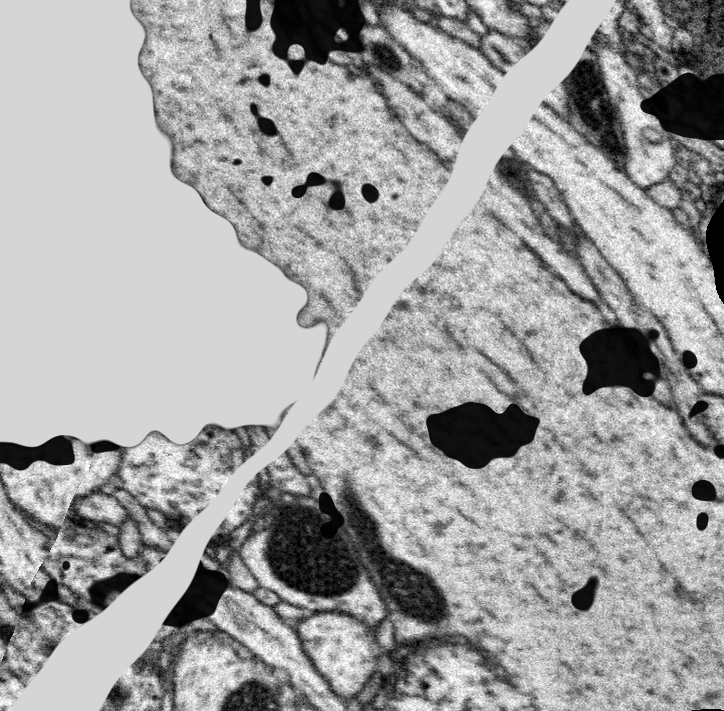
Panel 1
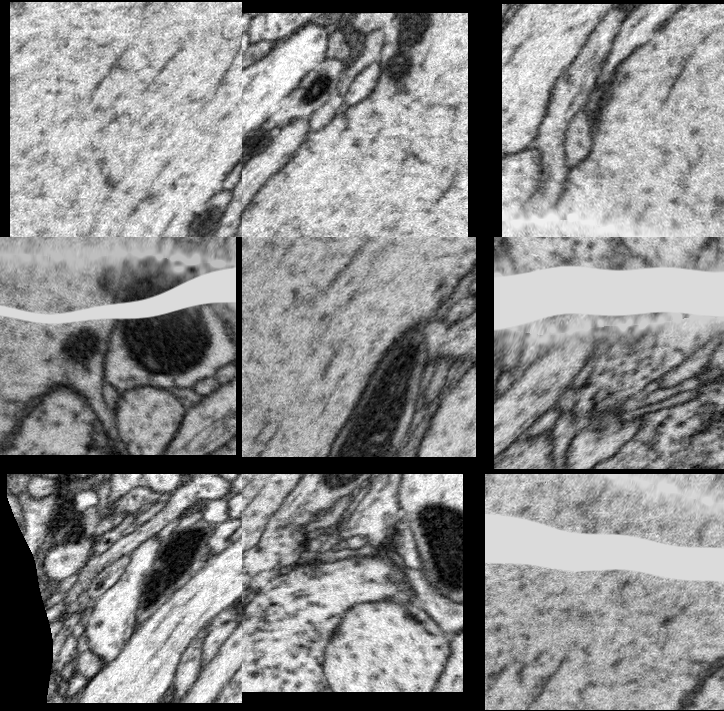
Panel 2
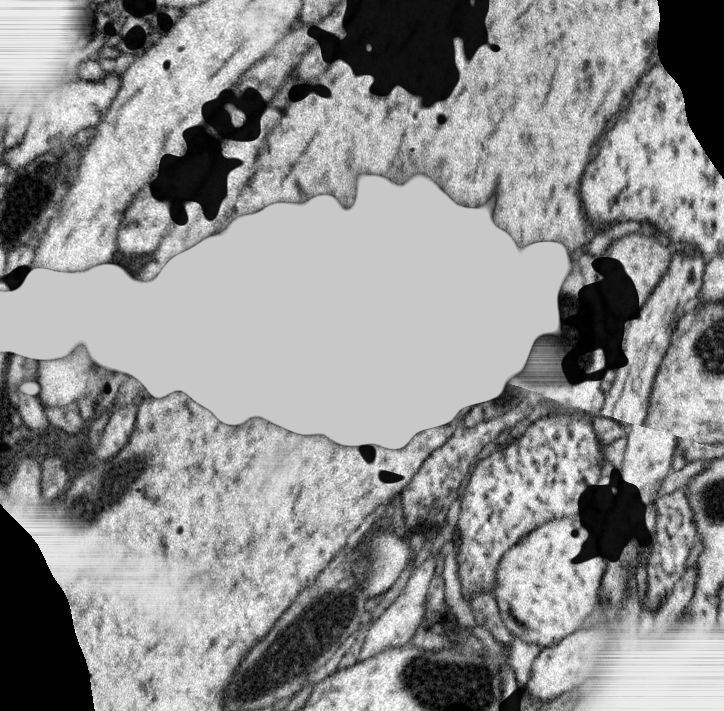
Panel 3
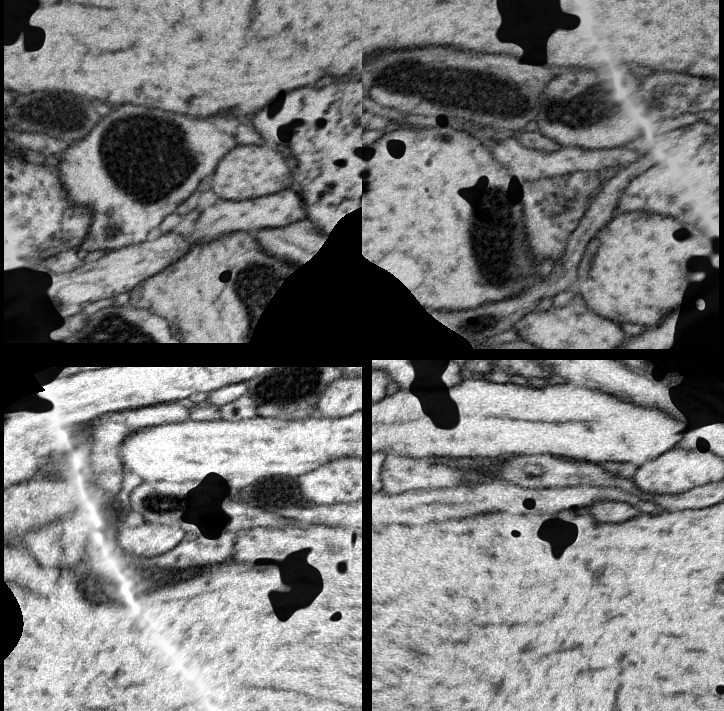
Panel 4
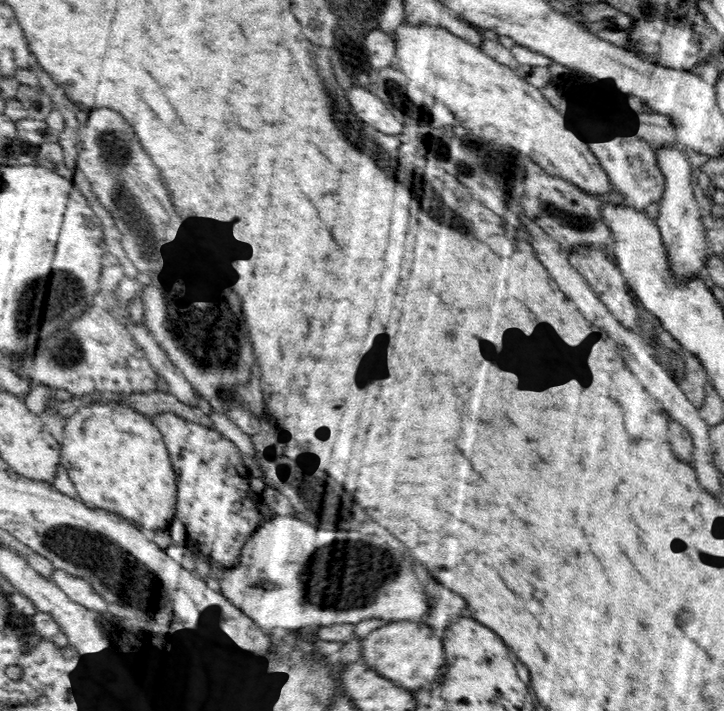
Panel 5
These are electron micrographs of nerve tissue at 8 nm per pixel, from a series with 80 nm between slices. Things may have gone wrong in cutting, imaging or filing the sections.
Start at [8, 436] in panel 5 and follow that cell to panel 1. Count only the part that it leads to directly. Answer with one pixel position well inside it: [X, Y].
[81, 557]

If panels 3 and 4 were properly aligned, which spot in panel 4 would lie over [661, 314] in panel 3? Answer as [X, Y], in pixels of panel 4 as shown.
[231, 225]

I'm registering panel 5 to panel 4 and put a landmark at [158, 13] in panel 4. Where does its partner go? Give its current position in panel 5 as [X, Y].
[467, 492]

